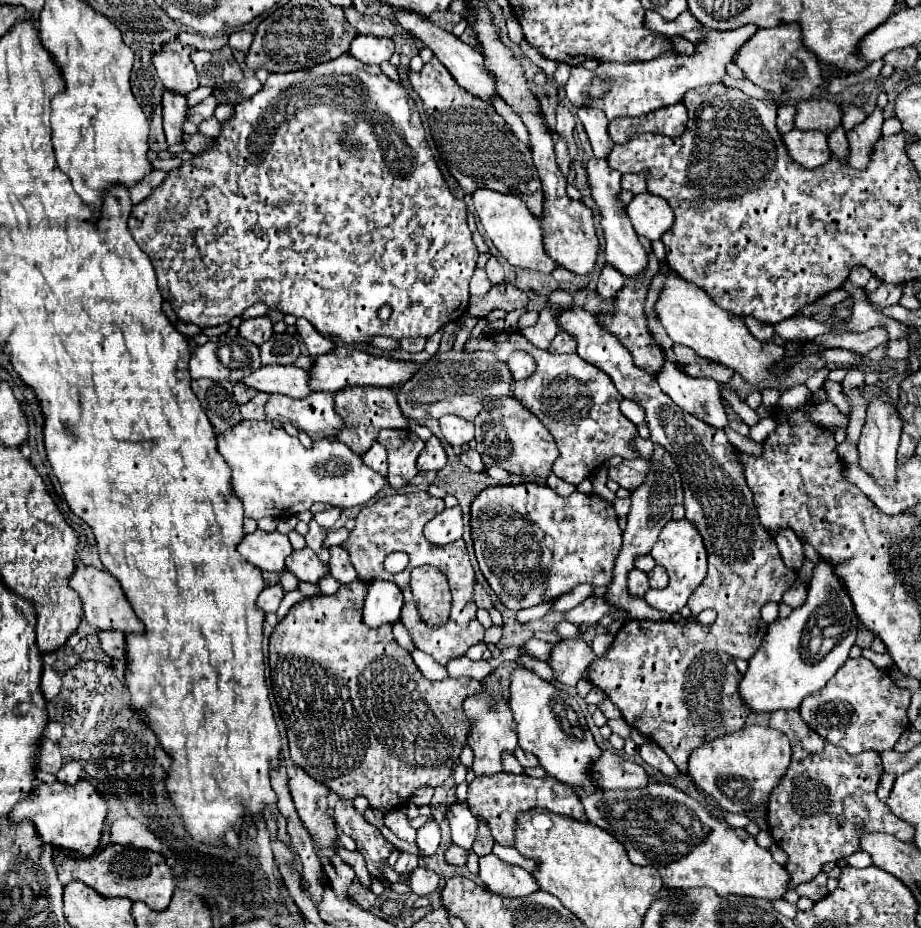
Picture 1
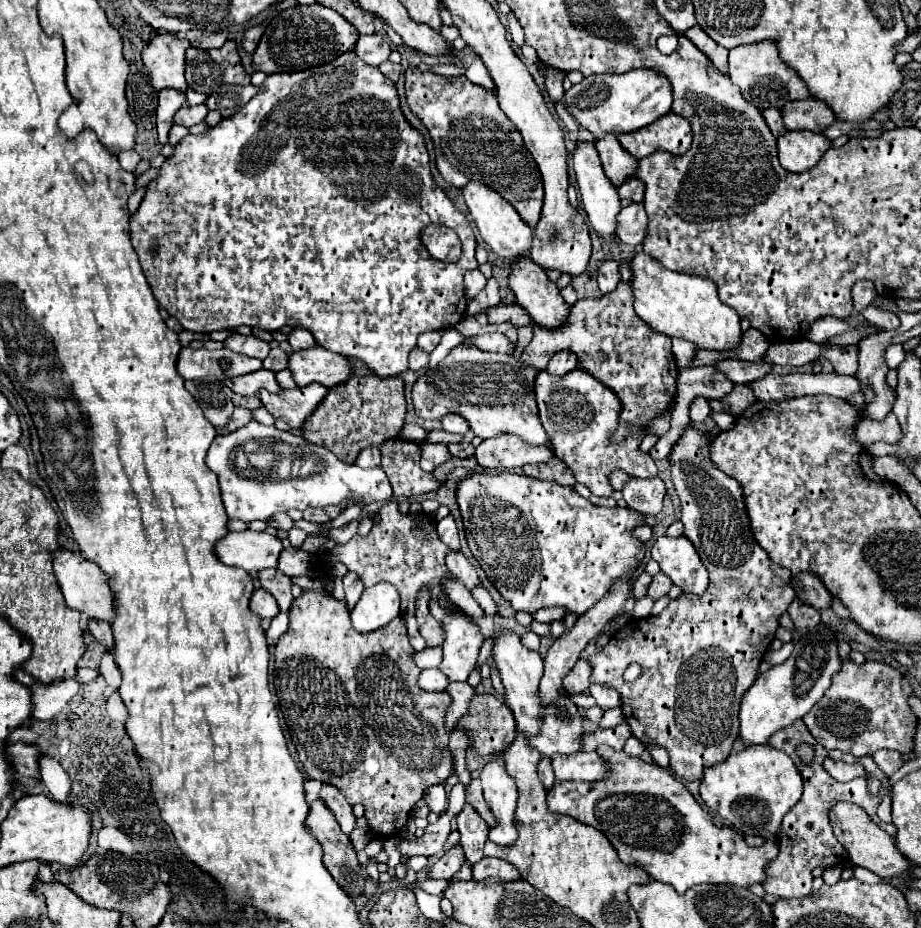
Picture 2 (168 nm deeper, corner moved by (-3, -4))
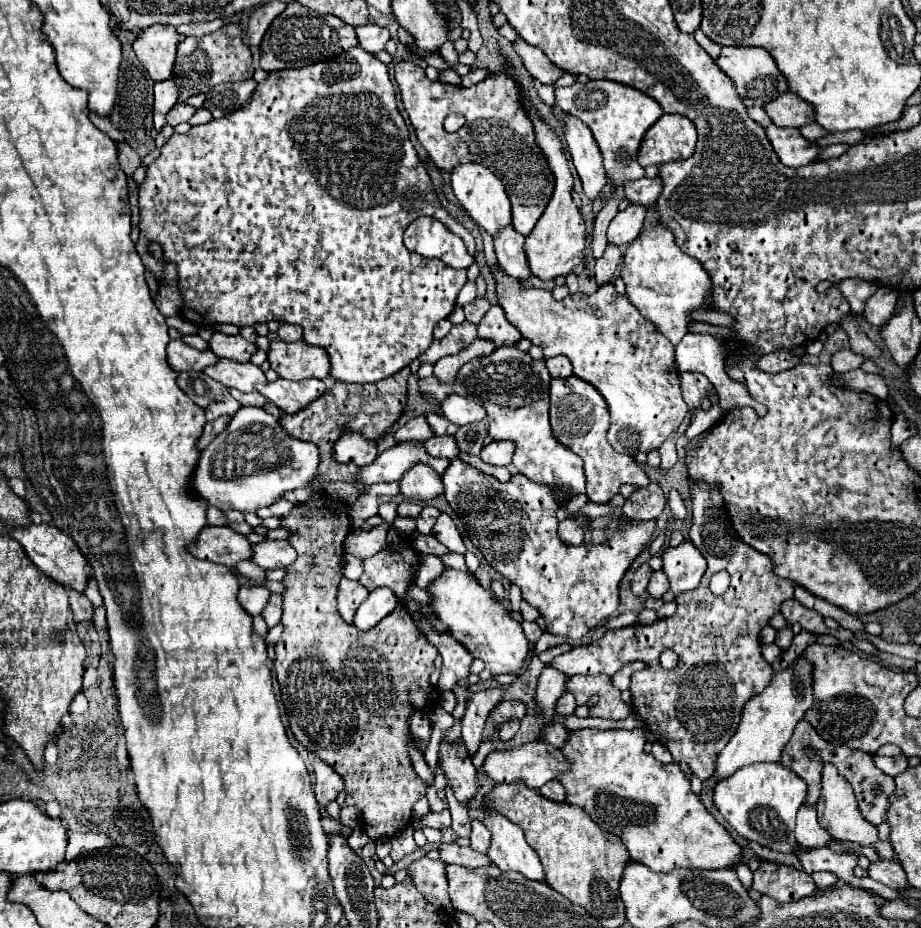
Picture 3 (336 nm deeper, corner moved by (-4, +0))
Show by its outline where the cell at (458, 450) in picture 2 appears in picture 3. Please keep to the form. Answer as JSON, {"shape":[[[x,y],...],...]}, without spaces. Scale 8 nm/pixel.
{"shape":[[[428,414],[426,416],[426,420],[428,420],[428,424],[430,424],[430,428],[434,430],[434,434],[448,434],[448,436],[454,436],[456,434],[456,430],[458,430],[458,426],[456,424],[448,424],[446,422],[446,418],[442,418],[440,414]]]}

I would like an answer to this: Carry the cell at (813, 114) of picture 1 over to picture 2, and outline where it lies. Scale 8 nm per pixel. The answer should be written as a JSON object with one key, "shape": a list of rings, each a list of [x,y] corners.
{"shape":[[[815,98],[789,102],[785,108],[781,108],[781,116],[787,130],[823,132],[829,124],[835,122],[833,110],[825,102],[819,102]]]}

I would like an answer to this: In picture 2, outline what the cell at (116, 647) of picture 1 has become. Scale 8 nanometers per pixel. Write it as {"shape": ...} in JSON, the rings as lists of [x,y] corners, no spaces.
{"shape":[[[87,620],[87,630],[109,650],[113,646],[113,634],[111,634],[111,624],[109,622],[93,622]]]}

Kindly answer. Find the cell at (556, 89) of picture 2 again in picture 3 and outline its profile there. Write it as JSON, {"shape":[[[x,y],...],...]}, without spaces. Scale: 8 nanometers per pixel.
{"shape":[[[524,40],[514,42],[514,48],[516,48],[516,52],[520,54],[520,58],[524,60],[526,70],[528,70],[538,82],[542,82],[542,84],[554,84],[554,82],[564,74],[558,66],[554,66],[554,64],[546,58],[546,54],[542,54],[542,50],[538,50],[538,48],[526,44]]]}

